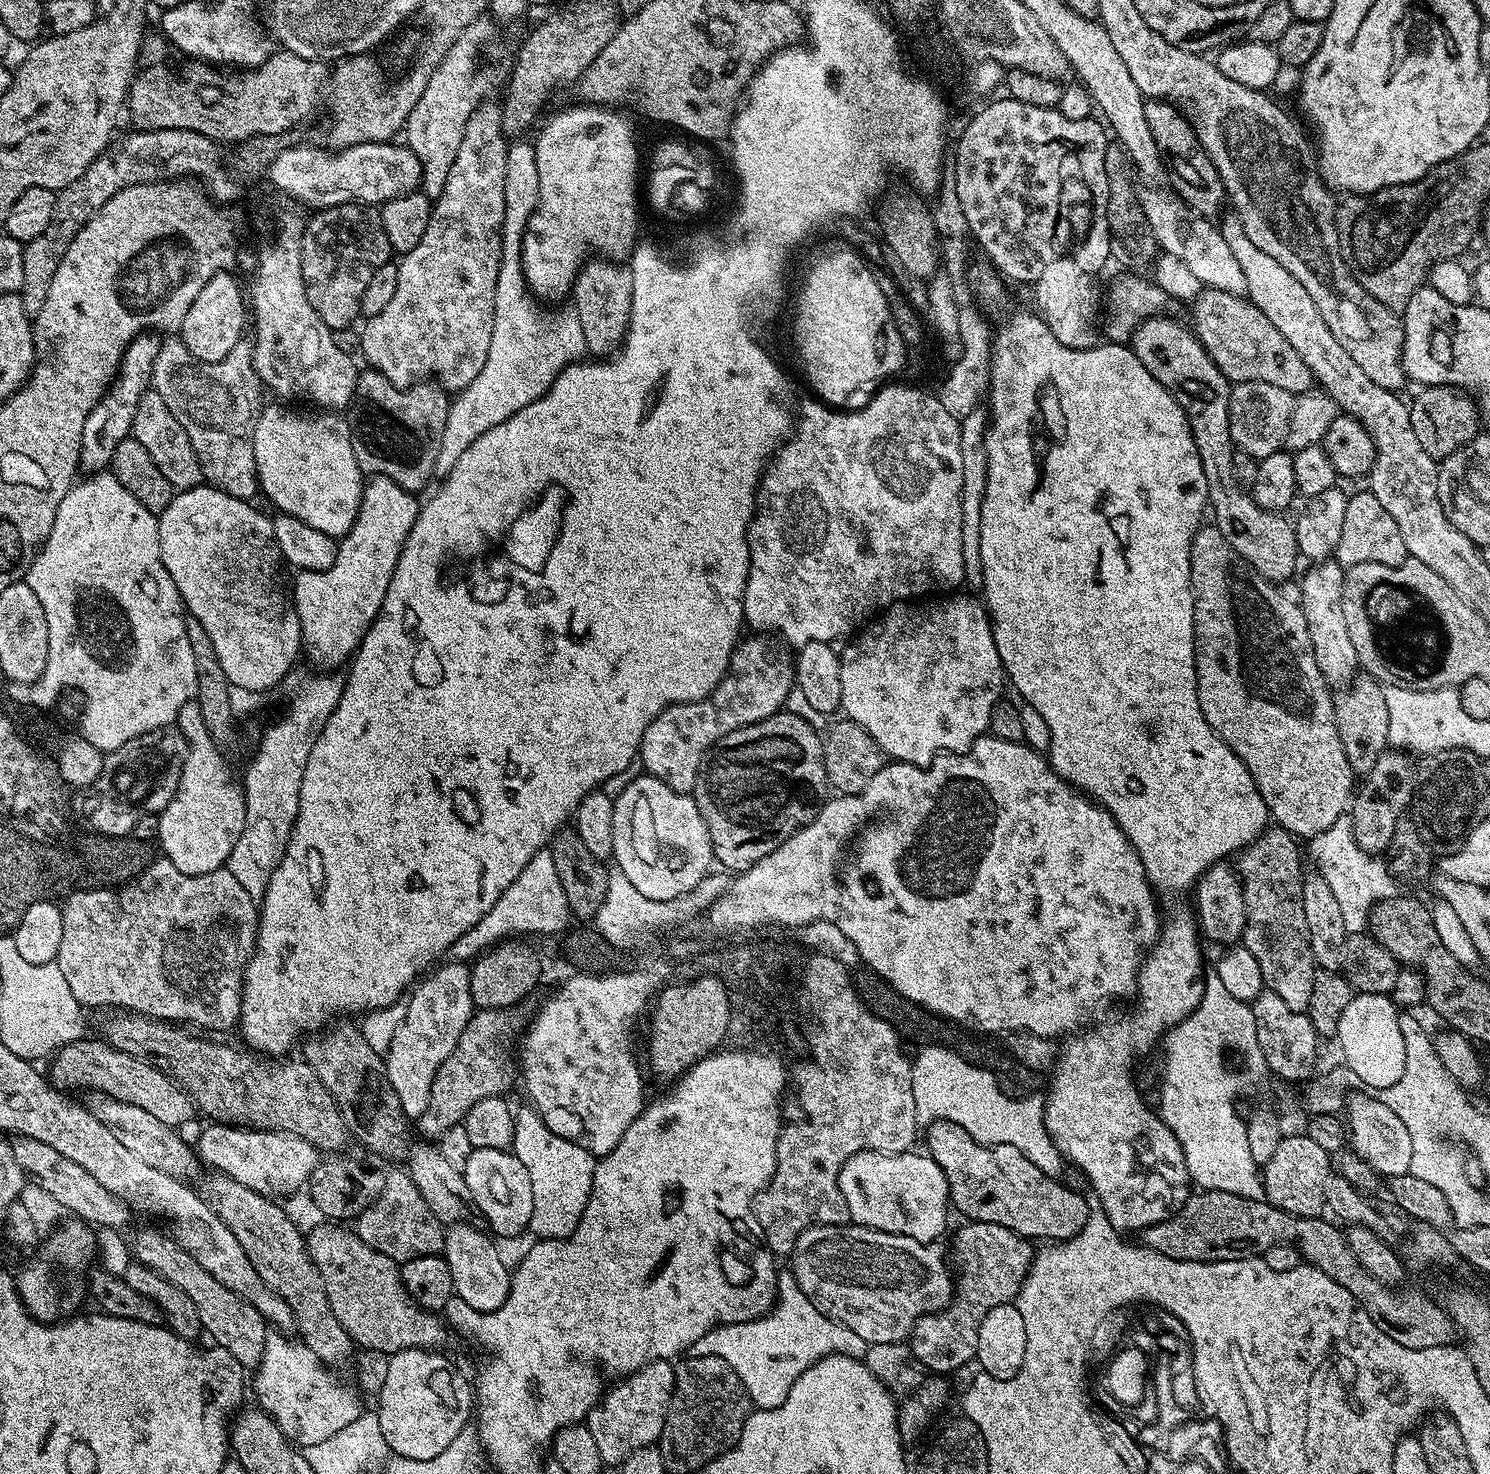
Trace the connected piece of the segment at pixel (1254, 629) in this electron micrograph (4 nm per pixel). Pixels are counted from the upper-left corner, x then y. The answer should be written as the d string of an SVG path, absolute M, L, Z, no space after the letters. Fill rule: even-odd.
M1202 526L1196 531L1194 542L1190 546L1190 582L1192 583L1192 597L1194 598L1194 638L1196 639L1196 685L1198 686L1198 702L1206 722L1234 750L1238 758L1250 770L1250 774L1256 783L1256 789L1262 794L1262 798L1268 807L1268 815L1279 827L1285 828L1297 838L1311 838L1322 834L1338 818L1345 815L1350 801L1354 796L1354 773L1350 762L1347 760L1346 750L1343 748L1342 738L1339 736L1339 727L1336 724L1334 692L1323 674L1319 672L1315 662L1314 650L1311 646L1310 631L1307 630L1306 620L1299 603L1288 596L1283 596L1275 583L1268 581L1244 561L1230 546L1226 539L1220 536L1215 526ZM1240 676L1256 676L1256 680L1248 680L1248 684L1240 684Z

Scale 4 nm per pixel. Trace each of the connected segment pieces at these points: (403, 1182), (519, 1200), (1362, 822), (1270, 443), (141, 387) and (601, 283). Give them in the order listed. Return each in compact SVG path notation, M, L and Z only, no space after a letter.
M389 1171L386 1186L382 1186L382 1197L388 1198L392 1192L393 1198L396 1199L392 1204L396 1212L376 1212L377 1210L372 1208L362 1210L362 1214L354 1221L356 1235L362 1238L362 1242L366 1242L366 1246L374 1246L374 1250L386 1254L386 1258L397 1262L443 1253L445 1225L441 1224L440 1219L430 1211L412 1212L416 1204L417 1208L423 1205L424 1199L422 1194L418 1194L418 1186L408 1179L407 1171L399 1171Z
M473 1148L472 1153L466 1160L462 1169L466 1178L466 1186L470 1186L470 1194L473 1202L476 1203L476 1211L493 1228L495 1235L508 1236L516 1235L519 1232L528 1230L530 1214L534 1210L534 1193L530 1186L530 1174L526 1174L526 1166L518 1162L518 1158L507 1148L504 1149L484 1149Z
M1385 750L1380 753L1373 768L1363 777L1364 785L1361 788L1359 785L1351 801L1352 833L1364 852L1387 853L1390 842L1398 835L1398 822L1405 819L1409 811L1412 802L1414 764L1407 758L1409 757L1400 750Z
M1244 382L1233 385L1230 400L1233 447L1257 460L1279 451L1286 440L1294 401L1293 393L1268 382Z
M157 333L136 336L128 344L120 359L120 369L113 377L107 391L100 397L94 409L86 416L80 439L80 468L88 474L105 471L113 460L119 442L131 435L134 413L141 396L149 389L152 381L154 358L160 349L161 337Z
M589 258L584 261L570 293L571 307L582 322L582 334L588 343L588 352L596 358L607 358L624 342L632 309L632 270L620 262L607 258Z

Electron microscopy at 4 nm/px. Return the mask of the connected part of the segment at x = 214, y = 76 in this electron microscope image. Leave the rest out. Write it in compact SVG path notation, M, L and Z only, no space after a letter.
M283 50L273 51L272 57L266 62L262 62L258 67L251 70L224 70L221 71L219 67L213 66L208 62L184 62L180 68L180 73L177 76L171 76L170 73L164 69L164 66L152 66L148 69L149 72L141 71L139 75L132 81L132 86L128 90L128 99L126 101L126 112L127 115L132 115L132 120L137 129L149 132L150 130L158 130L159 128L173 128L174 130L194 130L198 134L206 134L217 142L223 142L225 145L232 144L231 146L239 145L241 142L251 140L253 138L259 138L261 136L270 136L273 138L279 138L283 132L288 132L291 128L299 126L303 120L308 120L312 116L312 111L316 108L316 103L321 103L322 93L325 84L328 82L328 75L330 68L325 61L322 60L311 60L310 58L298 58L298 54L293 52L286 52Z

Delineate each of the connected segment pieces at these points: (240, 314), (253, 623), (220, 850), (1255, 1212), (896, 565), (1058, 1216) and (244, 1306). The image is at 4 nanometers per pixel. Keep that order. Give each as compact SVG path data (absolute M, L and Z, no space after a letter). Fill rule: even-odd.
M229 271L219 272L210 278L183 314L178 335L190 354L199 361L221 361L243 337L242 328L246 326L248 308L243 287L240 288L232 275Z
M211 486L186 488L177 491L171 502L166 506L166 510L159 513L158 538L160 539L160 557L178 590L181 605L186 609L187 615L191 619L197 620L202 626L202 630L206 630L206 634L210 637L210 642L214 646L214 654L218 654L218 666L222 666L222 674L226 674L229 684L242 686L242 690L267 694L275 684L283 682L284 675L295 666L296 659L302 656L302 637L300 634L300 619L297 618L293 605L290 603L286 584L284 588L283 582L280 581L282 557L280 547L276 545L276 539L274 538L273 517L269 514L267 516L264 512L259 512L254 505L255 503L239 500Z
M199 704L182 706L176 715L176 724L183 743L188 746L188 756L173 800L159 813L158 845L164 851L161 853L174 862L182 874L210 874L227 865L228 856L242 834L246 822L244 790L237 777L236 780L232 777L232 768L220 753L223 752L221 745L214 742Z
M1200 1190L1189 1195L1188 1201L1165 1220L1143 1229L1142 1244L1148 1251L1157 1252L1166 1258L1190 1262L1260 1258L1266 1250L1270 1250L1270 1246L1293 1244L1311 1267L1322 1270L1324 1276L1329 1276L1338 1282L1338 1286L1350 1290L1367 1319L1390 1334L1394 1342L1410 1350L1422 1350L1430 1346L1451 1345L1457 1339L1456 1325L1448 1316L1443 1303L1435 1304L1426 1293L1416 1288L1401 1287L1393 1290L1378 1282L1370 1269L1354 1258L1354 1250L1350 1250L1347 1235L1343 1231L1339 1232L1331 1219L1324 1219L1320 1216L1291 1216L1267 1200L1251 1200L1247 1194Z
M896 382L885 383L876 390L881 392L874 393L872 401L857 412L837 410L816 398L802 401L800 416L798 412L790 439L780 445L768 467L763 469L756 489L756 515L748 527L750 570L744 591L744 618L749 625L756 627L753 629L757 633L775 634L785 645L796 650L808 642L836 642L839 636L855 633L865 621L893 604L928 598L933 594L948 594L959 589L956 587L963 582L964 500L960 495L964 492L964 452L960 449L961 421L945 411L936 394L927 396L920 389L922 387L911 383L892 383Z
M975 1140L972 1148L926 1148L927 1155L946 1174L948 1198L953 1209L956 1208L969 1221L994 1222L998 1226L1006 1226L1022 1238L1031 1238L1040 1242L1059 1242L1069 1240L1079 1234L1086 1226L1090 1205L1072 1188L1063 1188L1058 1181L1043 1168L1034 1166L1022 1150L1014 1150L1010 1145L994 1145L988 1147Z
M148 1228L140 1230L135 1243L136 1260L146 1267L152 1268L160 1276L164 1276L181 1293L197 1307L201 1329L206 1333L213 1345L217 1348L225 1348L230 1354L234 1354L236 1363L243 1364L245 1369L252 1370L257 1367L263 1357L264 1343L267 1340L269 1327L260 1312L252 1304L247 1304L238 1294L234 1294L218 1278L214 1278L175 1239L169 1235L162 1236Z

